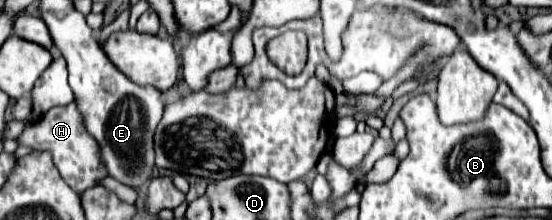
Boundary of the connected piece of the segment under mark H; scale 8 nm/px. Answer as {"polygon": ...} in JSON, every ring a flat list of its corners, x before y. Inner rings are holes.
{"polygon":[[66,105,66,107,54,107,46,115,42,115,38,121,32,121,16,139,18,145,30,147,34,151,50,151,56,169,64,177,64,181,76,191,84,193,86,189,98,185,102,177,106,177,106,169,100,163,98,157,98,143,90,139,90,135,84,133,82,129,82,119,78,115,76,105]]}

